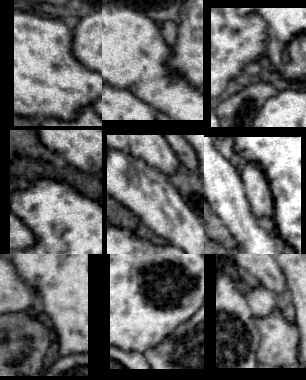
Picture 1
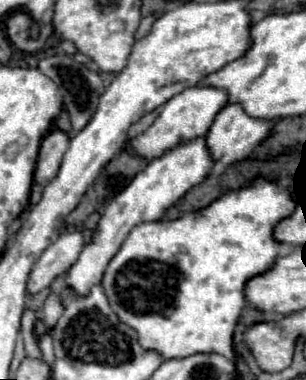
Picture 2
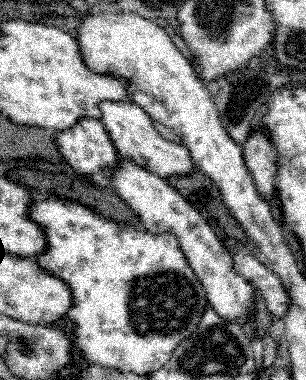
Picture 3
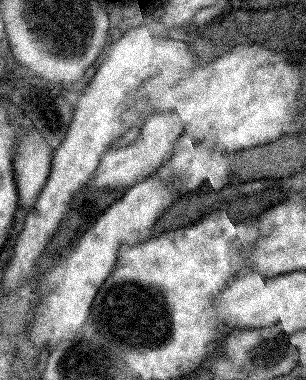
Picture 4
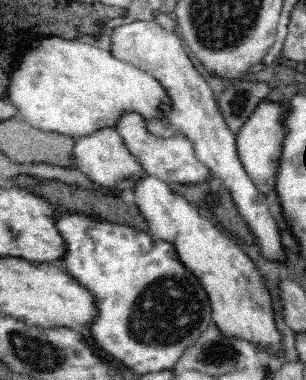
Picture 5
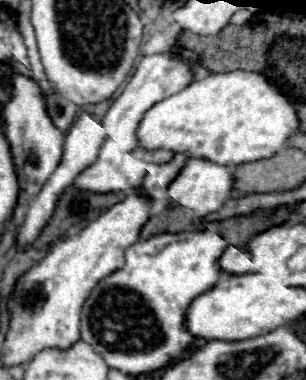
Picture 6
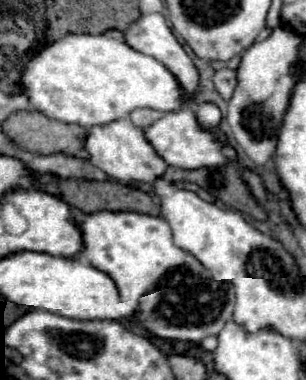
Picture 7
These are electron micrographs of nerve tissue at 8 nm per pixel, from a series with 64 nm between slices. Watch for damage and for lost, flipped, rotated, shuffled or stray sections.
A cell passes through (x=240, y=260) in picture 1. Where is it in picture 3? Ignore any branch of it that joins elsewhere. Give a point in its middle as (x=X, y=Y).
(x=276, y=299)

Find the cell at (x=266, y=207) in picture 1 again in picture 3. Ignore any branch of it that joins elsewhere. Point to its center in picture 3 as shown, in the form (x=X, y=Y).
(x=260, y=155)

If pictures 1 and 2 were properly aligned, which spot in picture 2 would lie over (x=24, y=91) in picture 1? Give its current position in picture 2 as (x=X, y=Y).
(x=305, y=86)

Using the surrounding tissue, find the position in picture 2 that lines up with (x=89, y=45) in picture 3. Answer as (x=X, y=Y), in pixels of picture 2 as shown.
(x=229, y=36)

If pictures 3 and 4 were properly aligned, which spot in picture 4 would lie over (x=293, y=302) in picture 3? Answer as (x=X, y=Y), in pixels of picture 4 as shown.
(x=5, y=316)

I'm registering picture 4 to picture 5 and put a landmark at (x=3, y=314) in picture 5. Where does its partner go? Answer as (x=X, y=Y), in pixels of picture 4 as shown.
(x=301, y=330)

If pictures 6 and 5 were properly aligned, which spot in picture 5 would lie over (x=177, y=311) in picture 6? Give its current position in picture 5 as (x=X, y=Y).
(x=115, y=304)

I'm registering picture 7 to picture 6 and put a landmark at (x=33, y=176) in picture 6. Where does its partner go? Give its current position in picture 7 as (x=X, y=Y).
(x=257, y=147)

